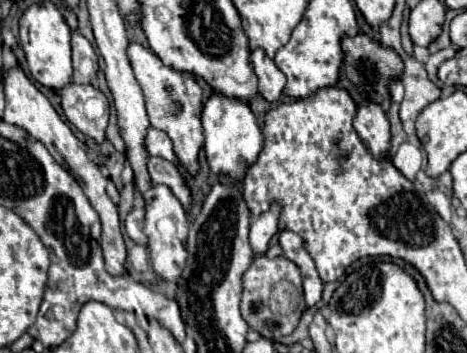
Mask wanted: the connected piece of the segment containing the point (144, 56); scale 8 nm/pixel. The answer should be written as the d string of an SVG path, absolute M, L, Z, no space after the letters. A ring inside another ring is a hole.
M130 41L128 45L128 59L134 69L134 77L140 83L146 99L146 111L150 125L154 129L160 129L168 133L168 137L174 143L174 153L180 165L186 167L186 171L196 177L200 171L198 165L198 153L204 145L204 133L200 123L200 111L202 111L202 89L196 81L196 75L176 71L160 61L150 49L142 47L136 41Z

